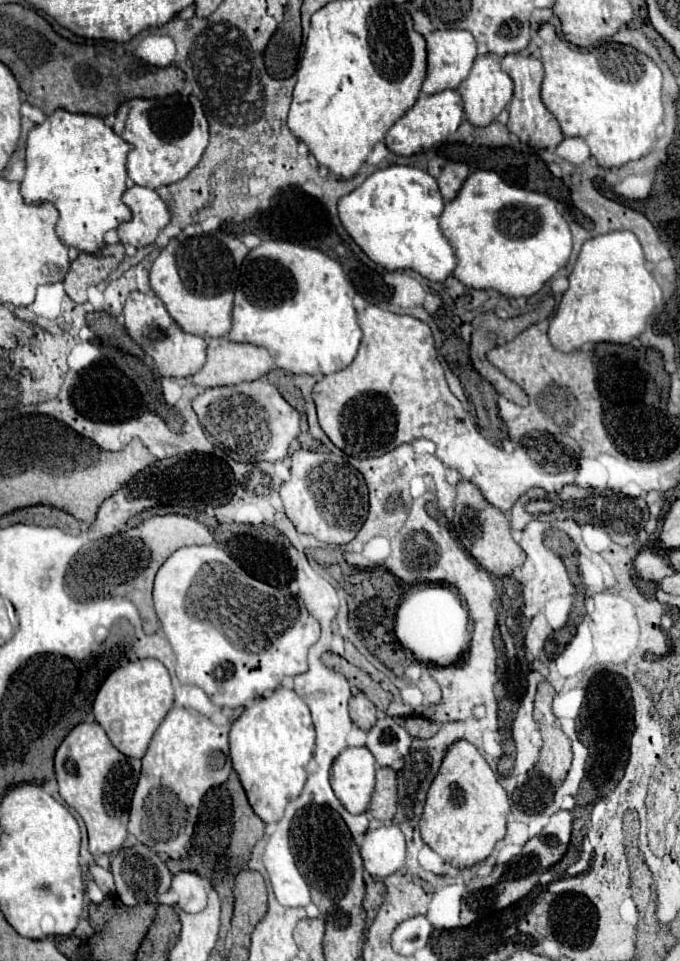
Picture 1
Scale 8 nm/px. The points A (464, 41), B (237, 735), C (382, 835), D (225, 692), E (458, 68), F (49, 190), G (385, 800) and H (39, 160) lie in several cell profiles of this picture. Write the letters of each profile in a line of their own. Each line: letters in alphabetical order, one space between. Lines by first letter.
A E
B
C
D
F H
G

